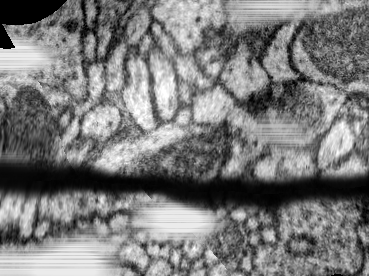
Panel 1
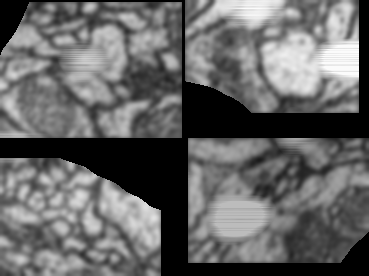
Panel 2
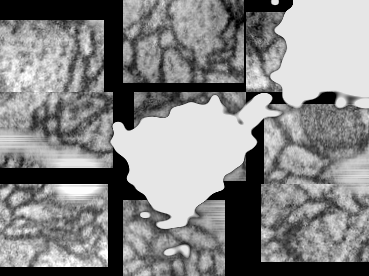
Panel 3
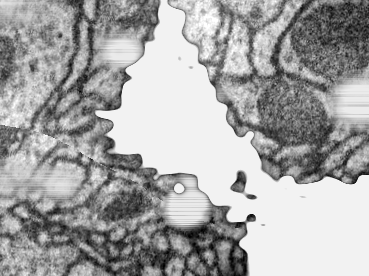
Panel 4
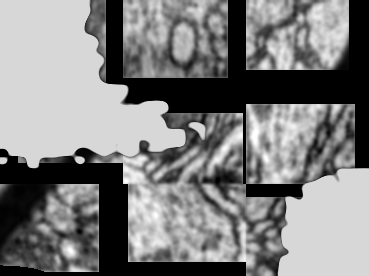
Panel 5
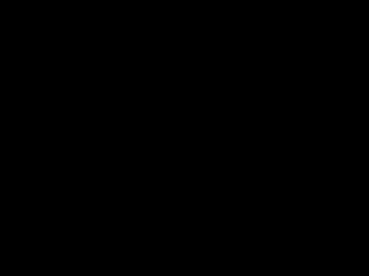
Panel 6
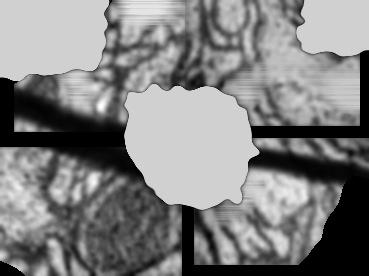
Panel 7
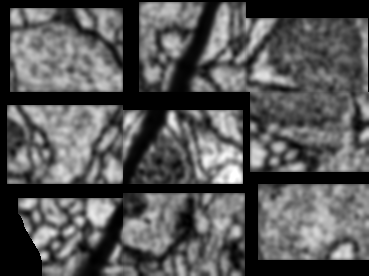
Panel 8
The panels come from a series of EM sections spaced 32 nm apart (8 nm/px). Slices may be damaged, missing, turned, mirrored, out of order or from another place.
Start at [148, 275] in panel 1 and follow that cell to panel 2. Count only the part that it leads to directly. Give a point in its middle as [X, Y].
[75, 199]

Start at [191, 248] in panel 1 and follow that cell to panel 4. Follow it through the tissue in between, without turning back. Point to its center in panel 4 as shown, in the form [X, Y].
[195, 262]

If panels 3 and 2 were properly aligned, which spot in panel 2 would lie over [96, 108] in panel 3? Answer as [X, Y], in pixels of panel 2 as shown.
[249, 170]

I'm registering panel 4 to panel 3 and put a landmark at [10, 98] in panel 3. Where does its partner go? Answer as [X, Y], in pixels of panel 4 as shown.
[10, 101]

